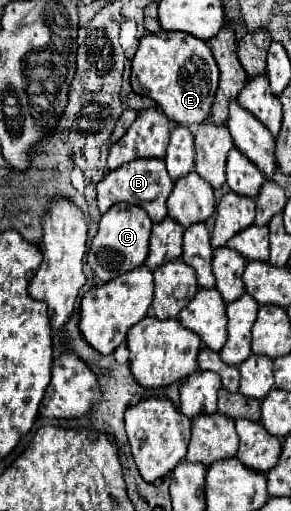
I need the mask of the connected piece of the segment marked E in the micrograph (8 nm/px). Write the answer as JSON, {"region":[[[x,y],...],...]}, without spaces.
{"region":[[[185,32],[145,34],[133,56],[131,86],[135,94],[155,100],[165,116],[177,124],[191,126],[209,118],[215,98],[219,70],[207,42]]]}

